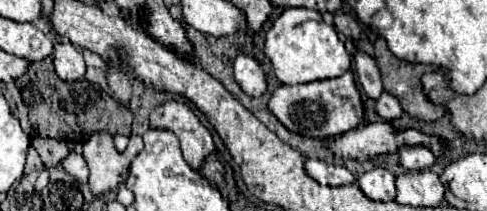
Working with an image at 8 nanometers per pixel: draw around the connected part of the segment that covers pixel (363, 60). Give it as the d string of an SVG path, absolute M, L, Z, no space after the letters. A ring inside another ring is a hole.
M357 51L355 67L357 67L357 79L359 79L361 89L367 93L367 97L377 99L383 91L383 83L381 83L381 73L377 69L375 59L363 51Z

